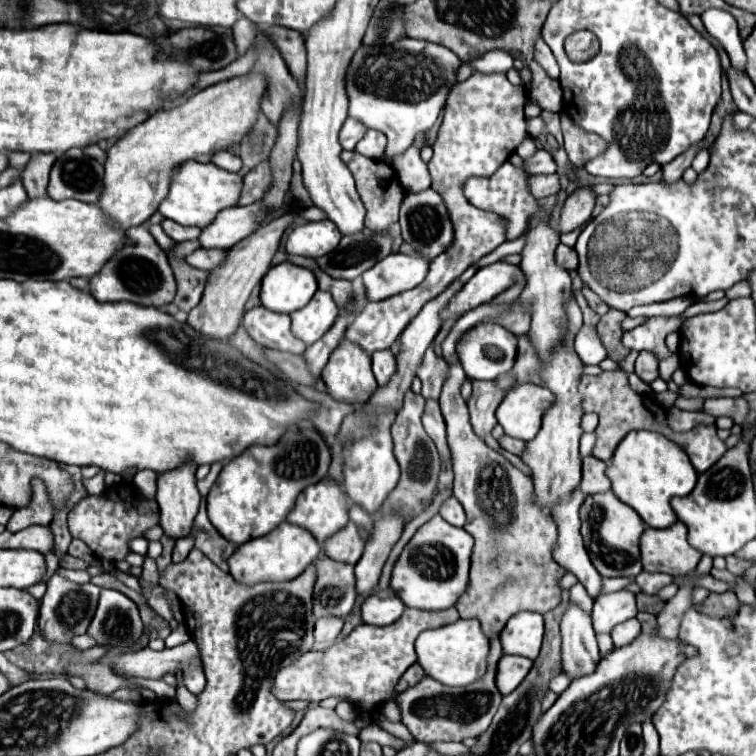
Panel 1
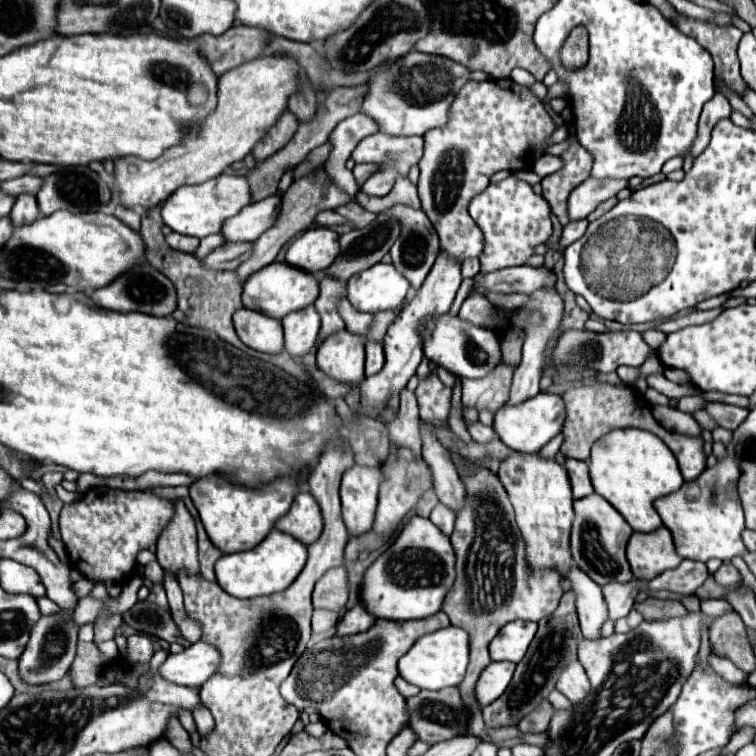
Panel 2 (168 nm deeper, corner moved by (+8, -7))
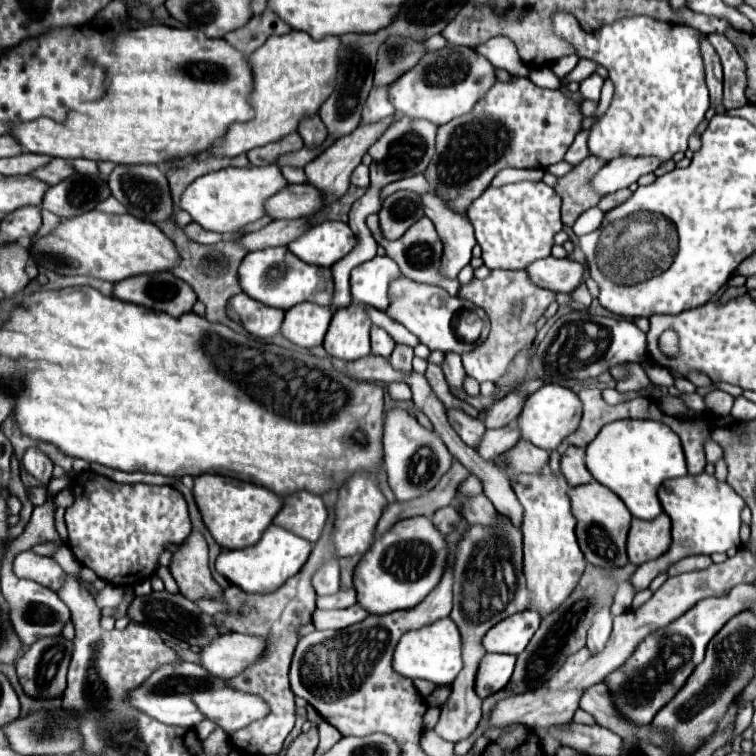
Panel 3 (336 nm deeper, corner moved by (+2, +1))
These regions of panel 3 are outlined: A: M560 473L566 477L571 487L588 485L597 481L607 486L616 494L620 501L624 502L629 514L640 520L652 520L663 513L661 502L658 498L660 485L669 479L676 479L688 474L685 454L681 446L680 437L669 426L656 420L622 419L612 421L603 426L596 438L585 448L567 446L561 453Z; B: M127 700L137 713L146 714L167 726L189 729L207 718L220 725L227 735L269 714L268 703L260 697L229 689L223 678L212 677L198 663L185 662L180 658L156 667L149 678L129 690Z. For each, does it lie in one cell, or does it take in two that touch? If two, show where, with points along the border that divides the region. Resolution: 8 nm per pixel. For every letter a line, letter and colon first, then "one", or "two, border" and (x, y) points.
A: two, border (586, 449), (585, 466), (595, 480)
B: one

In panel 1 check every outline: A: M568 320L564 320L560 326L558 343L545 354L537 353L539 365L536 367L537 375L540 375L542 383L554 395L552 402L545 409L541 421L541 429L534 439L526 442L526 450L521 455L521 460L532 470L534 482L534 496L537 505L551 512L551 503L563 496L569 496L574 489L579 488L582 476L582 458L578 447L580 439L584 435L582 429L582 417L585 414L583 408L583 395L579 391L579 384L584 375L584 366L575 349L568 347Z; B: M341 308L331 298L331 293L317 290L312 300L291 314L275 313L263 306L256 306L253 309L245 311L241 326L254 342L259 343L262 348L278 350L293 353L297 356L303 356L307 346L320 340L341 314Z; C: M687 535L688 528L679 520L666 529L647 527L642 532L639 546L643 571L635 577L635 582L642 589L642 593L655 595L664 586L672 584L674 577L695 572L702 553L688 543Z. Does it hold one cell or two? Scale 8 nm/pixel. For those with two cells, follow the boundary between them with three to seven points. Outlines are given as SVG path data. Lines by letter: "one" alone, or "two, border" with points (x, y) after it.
A: one
B: two, border (290, 314), (290, 330), (306, 346)
C: two, border (643, 571), (664, 572), (672, 578)

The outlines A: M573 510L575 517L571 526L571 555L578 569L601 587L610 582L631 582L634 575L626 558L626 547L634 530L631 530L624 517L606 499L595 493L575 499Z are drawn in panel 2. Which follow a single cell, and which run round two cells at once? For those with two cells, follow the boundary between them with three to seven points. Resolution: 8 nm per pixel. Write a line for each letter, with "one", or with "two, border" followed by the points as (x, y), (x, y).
A: one

